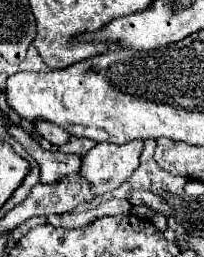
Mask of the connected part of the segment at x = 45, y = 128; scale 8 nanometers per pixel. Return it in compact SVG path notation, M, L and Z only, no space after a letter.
M36 121L34 127L36 127L36 133L40 137L44 137L46 141L50 141L52 145L62 145L62 143L66 143L70 139L70 133L66 133L62 127L58 127L58 125L50 123L50 121Z

